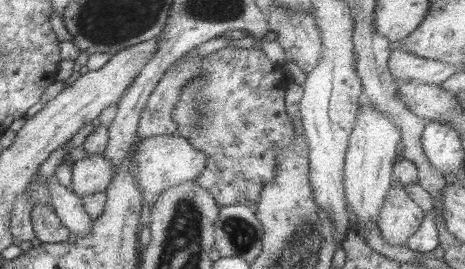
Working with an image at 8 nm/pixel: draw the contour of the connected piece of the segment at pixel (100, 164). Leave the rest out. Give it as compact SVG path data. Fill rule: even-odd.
M92 154L76 161L70 168L71 191L79 197L104 193L116 174L113 164L101 154Z

